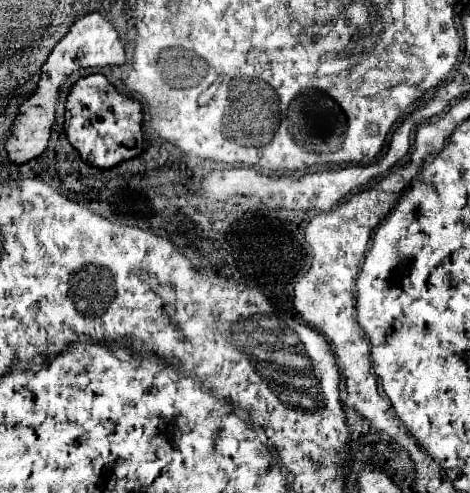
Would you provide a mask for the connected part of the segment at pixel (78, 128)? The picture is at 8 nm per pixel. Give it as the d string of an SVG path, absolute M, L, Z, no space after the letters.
M88 75L78 79L68 93L64 133L88 165L110 169L142 153L142 107L136 99L120 95L104 75Z

